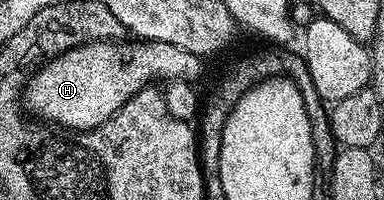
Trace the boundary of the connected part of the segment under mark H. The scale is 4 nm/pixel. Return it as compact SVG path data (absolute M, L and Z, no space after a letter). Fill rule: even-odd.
M101 39L95 43L85 43L82 47L73 47L64 53L46 60L41 67L26 81L24 88L24 107L31 116L45 121L58 129L87 131L93 127L101 127L104 121L112 118L127 99L138 93L140 89L149 87L154 79L173 81L185 78L186 82L197 84L202 75L203 56L193 55L176 45L168 45L164 41L107 41Z

